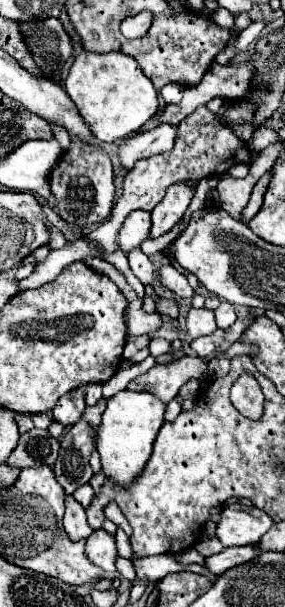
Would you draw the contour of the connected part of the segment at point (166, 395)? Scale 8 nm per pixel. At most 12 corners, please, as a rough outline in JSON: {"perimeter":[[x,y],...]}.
{"perimeter":[[199,357],[155,365],[127,389],[169,403],[183,383],[207,375]]}

